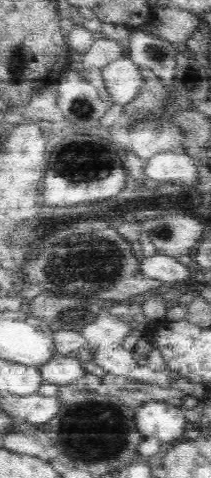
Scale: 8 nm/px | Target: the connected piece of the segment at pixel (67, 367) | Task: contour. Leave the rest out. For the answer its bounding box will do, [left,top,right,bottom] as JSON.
[38,354,90,386]

